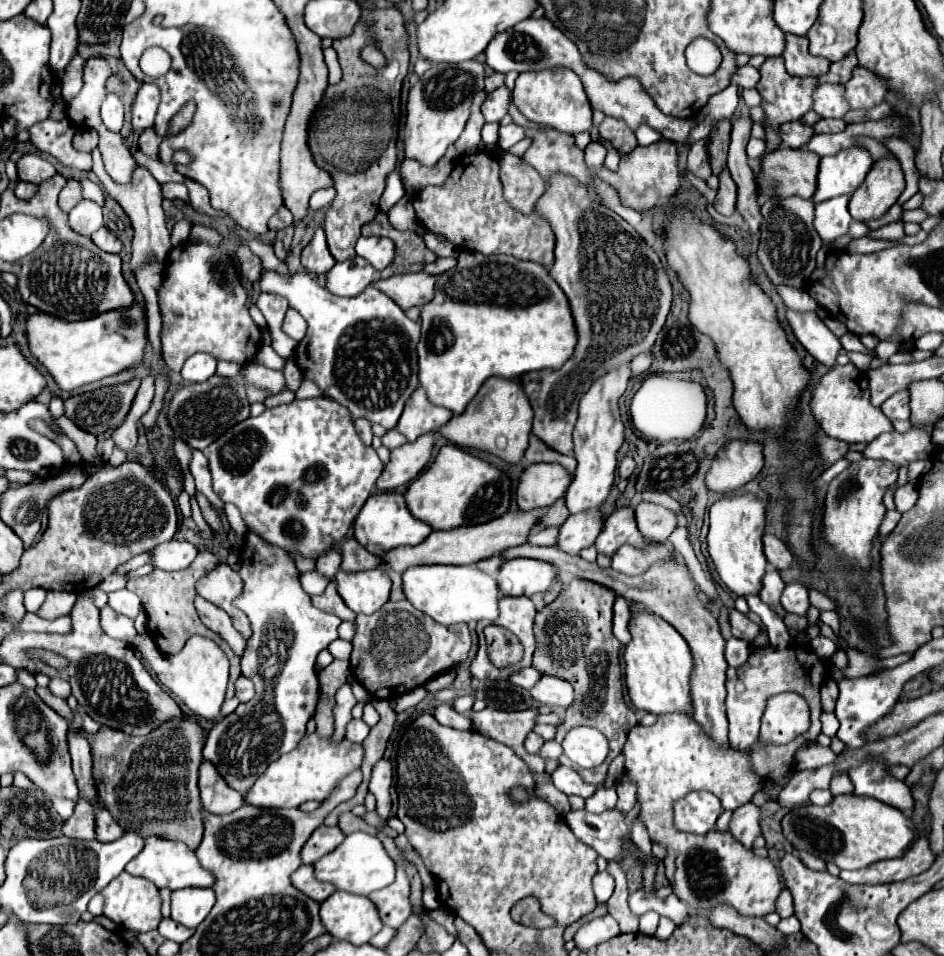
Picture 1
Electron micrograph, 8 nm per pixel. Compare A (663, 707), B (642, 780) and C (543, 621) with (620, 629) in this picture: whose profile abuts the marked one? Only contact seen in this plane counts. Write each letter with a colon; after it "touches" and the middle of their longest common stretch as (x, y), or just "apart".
A: touches (628, 629)
B: apart
C: touches (611, 624)

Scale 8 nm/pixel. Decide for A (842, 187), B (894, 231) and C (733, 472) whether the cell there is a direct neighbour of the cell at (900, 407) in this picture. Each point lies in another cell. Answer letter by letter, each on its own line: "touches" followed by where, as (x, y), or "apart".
A: apart
B: apart
C: apart

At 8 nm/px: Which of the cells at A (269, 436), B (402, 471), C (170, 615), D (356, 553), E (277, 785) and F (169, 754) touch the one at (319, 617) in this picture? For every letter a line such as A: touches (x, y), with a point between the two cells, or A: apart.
A: touches (269, 542)
B: apart
C: touches (240, 665)
D: apart
E: touches (271, 762)
F: touches (203, 748)

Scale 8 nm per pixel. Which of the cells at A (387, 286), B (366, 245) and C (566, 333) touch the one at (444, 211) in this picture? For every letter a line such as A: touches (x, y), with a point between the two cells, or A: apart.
A: apart
B: apart
C: touches (505, 254)

